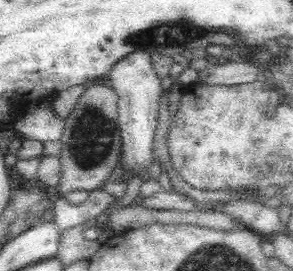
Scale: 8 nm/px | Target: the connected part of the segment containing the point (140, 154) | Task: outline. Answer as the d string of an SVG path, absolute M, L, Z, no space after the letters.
M143 47L129 52L113 65L107 76L119 96L119 126L126 144L126 153L121 159L121 165L123 164L126 169L134 173L145 175L155 156L151 151L153 138L156 135L153 132L157 125L161 94L166 87L155 78L150 54Z

